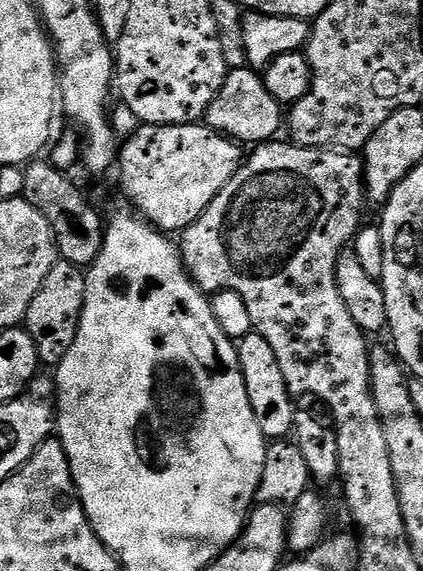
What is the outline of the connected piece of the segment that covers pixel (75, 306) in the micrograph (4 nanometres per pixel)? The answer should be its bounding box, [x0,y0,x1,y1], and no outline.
[23,260,86,367]

